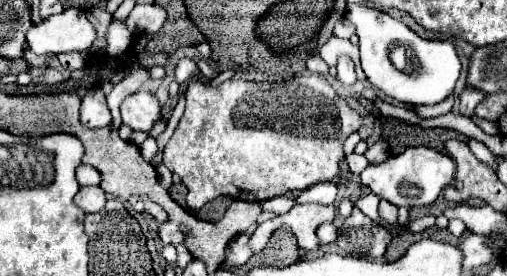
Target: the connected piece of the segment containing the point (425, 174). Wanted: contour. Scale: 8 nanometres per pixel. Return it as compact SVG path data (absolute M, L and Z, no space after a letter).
M410 147L400 155L388 157L380 165L368 165L360 173L360 183L396 207L426 207L432 205L446 185L454 181L454 173L456 165L448 155L430 147Z

